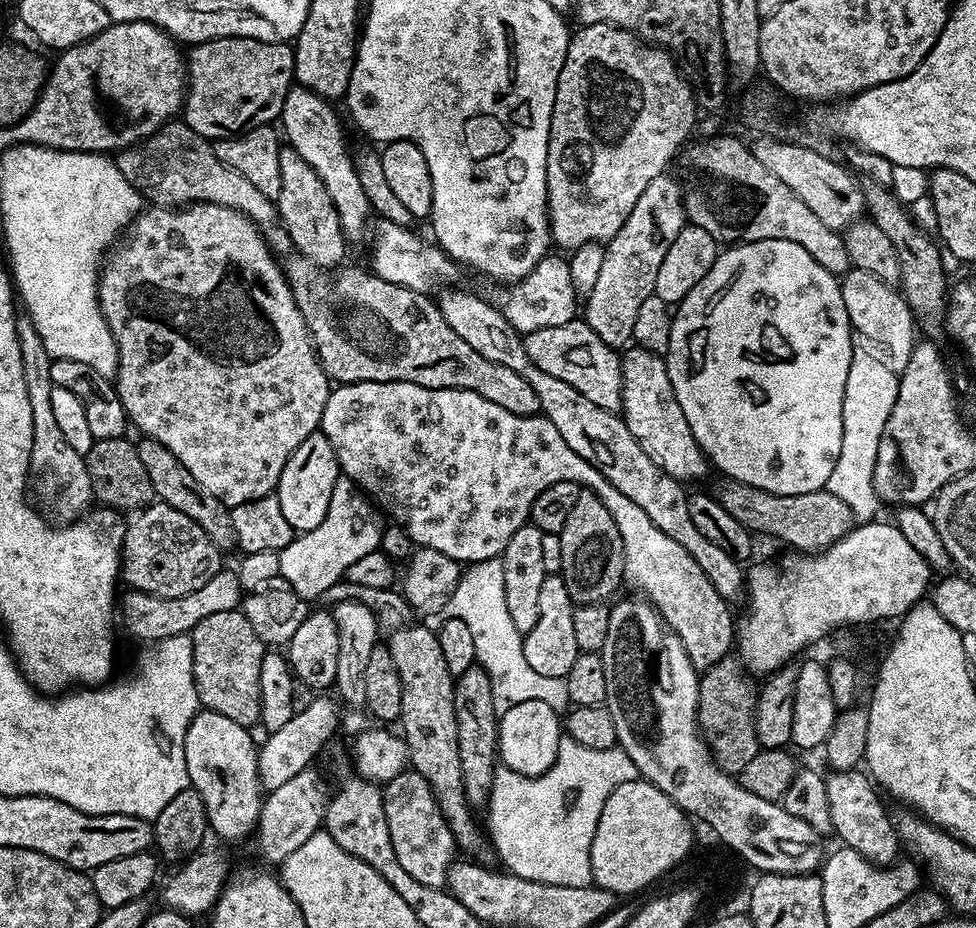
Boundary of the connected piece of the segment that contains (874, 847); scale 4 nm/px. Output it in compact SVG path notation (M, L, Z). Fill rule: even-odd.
M832 770L827 773L826 798L830 798L830 822L832 823L834 836L840 839L839 843L843 847L862 854L862 858L866 858L872 864L891 866L897 863L898 857L902 852L902 845L899 836L896 834L893 817L890 812L888 816L888 812L884 809L884 804L880 801L879 795L881 796L881 793L878 791L877 785L867 771L837 772Z

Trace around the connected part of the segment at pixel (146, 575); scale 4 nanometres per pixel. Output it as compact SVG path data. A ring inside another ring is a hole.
M153 502L147 508L137 511L127 521L124 530L124 550L122 553L122 580L129 589L154 594L162 598L178 598L182 594L190 594L190 590L199 590L206 586L216 572L221 571L221 549L208 537L206 530L198 526L182 510L174 510L174 506Z

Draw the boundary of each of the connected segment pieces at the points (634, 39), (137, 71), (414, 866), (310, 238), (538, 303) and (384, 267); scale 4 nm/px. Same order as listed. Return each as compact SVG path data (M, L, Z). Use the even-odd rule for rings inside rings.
M585 24L577 27L571 33L566 58L562 62L562 70L558 74L556 83L556 97L552 107L552 121L550 122L550 138L548 139L548 161L546 162L546 182L548 183L548 224L552 227L552 244L555 247L573 250L582 247L584 243L601 243L611 240L618 230L630 218L630 210L634 210L634 202L642 198L642 190L654 182L654 178L665 175L669 171L668 163L689 143L688 135L696 124L698 105L692 94L692 85L684 79L683 72L676 67L672 55L655 44L649 44L640 37L627 32L613 24Z
M135 20L121 24L113 22L102 34L90 38L73 48L65 48L59 53L56 65L51 65L44 87L36 104L28 115L15 125L16 138L20 142L46 144L49 148L61 148L67 152L99 152L112 154L131 144L139 144L157 132L163 124L184 107L186 95L186 60L181 45L169 36L163 28L145 20ZM91 104L101 104L108 108L101 120L52 120L52 108L88 108Z
M405 770L383 785L382 791L386 806L386 826L390 826L390 842L402 870L422 882L422 886L444 888L448 882L450 866L457 859L458 849L426 778L417 772Z
M287 146L280 149L278 166L282 169L282 190L278 190L278 198L274 203L280 211L284 229L290 234L293 249L310 258L310 262L320 268L339 269L345 263L346 237L342 222L338 222L338 210L334 210L334 202L330 202L330 194L326 192L322 178L314 172L306 158Z
M555 254L543 256L530 274L526 274L515 284L496 286L490 293L492 305L501 312L514 326L514 330L527 334L534 330L546 330L550 326L562 326L566 322L577 319L578 293L570 276L567 259L559 260Z
M377 219L370 232L370 240L372 236L370 271L394 286L406 286L426 297L431 297L449 286L459 285L461 265L451 260L441 250L439 244L431 239L423 240L414 233L412 228L394 226L394 222Z

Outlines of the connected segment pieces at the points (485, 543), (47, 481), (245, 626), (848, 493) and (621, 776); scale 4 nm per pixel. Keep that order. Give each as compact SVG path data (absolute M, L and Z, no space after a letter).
M354 382L353 384L340 384L329 391L326 398L326 410L322 410L319 431L323 432L324 437L330 442L336 455L336 461L340 464L341 473L349 476L385 513L388 511L392 515L391 519L404 528L406 534L410 534L413 545L421 548L433 548L441 554L446 554L446 557L463 562L465 565L497 559L503 553L506 542L510 542L514 530L529 523L534 498L538 498L538 494L542 494L542 490L546 490L546 486L554 486L554 482L574 482L579 484L581 489L596 492L598 498L602 500L603 506L606 506L611 517L614 518L614 523L618 526L618 531L621 534L622 554L624 555L623 583L627 586L629 584L636 591L633 593L639 594L659 612L668 629L682 642L694 667L697 670L703 670L714 666L714 662L718 662L733 651L733 609L728 601L722 598L722 594L718 594L718 590L714 590L714 586L710 582L710 578L706 578L702 566L698 566L698 562L694 562L694 558L690 558L690 554L686 554L686 550L682 550L682 546L678 546L678 542L674 542L674 538L670 538L670 534L662 534L662 530L658 530L658 526L654 526L654 522L650 522L650 517L646 514L646 510L642 510L642 506L630 502L630 498L626 498L626 494L622 494L622 490L618 490L618 486L611 484L594 466L590 466L590 462L586 462L586 458L582 458L582 454L574 454L574 450L570 450L570 446L566 446L566 438L562 438L562 434L558 434L554 422L550 422L543 414L535 416L510 414L510 410L502 410L502 406L498 406L494 402L486 402L486 398L482 398L482 394L474 394L470 390L423 388L414 382Z
M27 314L21 315L16 321L16 329L18 346L22 350L26 394L30 394L30 414L34 414L34 446L28 467L30 492L31 495L32 492L36 495L35 503L41 513L49 517L57 516L60 519L57 521L60 522L79 520L89 511L88 503L93 503L94 497L84 457L66 442L62 430L58 427L58 421L54 419L54 406L50 402L53 389L50 366L53 359L42 344L42 338L38 336L38 330L34 328L31 317Z
M242 611L219 612L202 618L190 633L192 638L192 673L201 705L209 712L217 712L238 726L249 728L260 722L262 698L260 675L266 645L254 632Z
M860 346L853 347L842 402L842 450L838 454L838 462L834 462L834 470L830 470L826 491L834 494L834 498L842 498L842 502L850 506L852 519L856 522L875 521L876 511L882 508L882 501L872 489L874 462L878 458L878 442L882 438L886 418L890 418L890 410L894 410L894 402L898 398L899 385L898 376L892 372L887 359L880 357L879 360L863 352Z
M567 738L560 739L554 766L550 766L550 770L541 776L518 776L497 770L486 809L486 832L495 855L505 864L501 865L511 875L534 882L554 886L591 885L590 846L602 818L602 806L606 806L606 798L610 798L610 794L614 794L622 782L630 782L637 776L634 762L630 762L630 754L626 754L623 748L617 746L607 750L590 750L590 746L582 746Z

